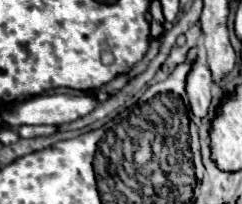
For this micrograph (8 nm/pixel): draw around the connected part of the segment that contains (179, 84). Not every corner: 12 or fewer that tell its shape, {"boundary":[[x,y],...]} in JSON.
{"boundary":[[197,56],[177,66],[164,83],[153,84],[143,94],[143,104],[163,92],[185,94],[187,70]]}

